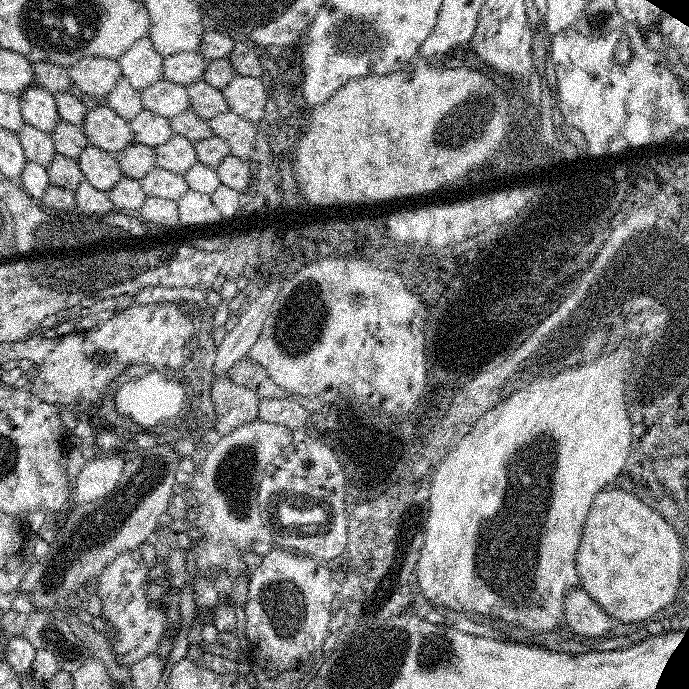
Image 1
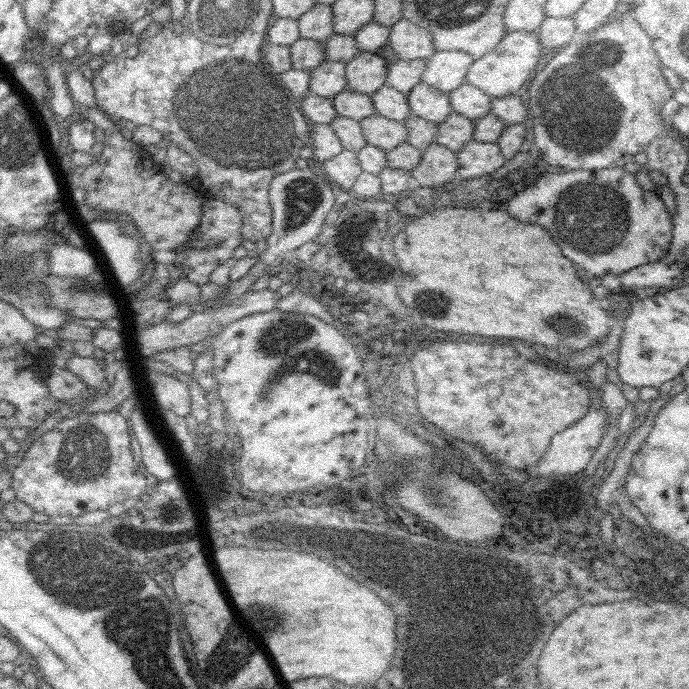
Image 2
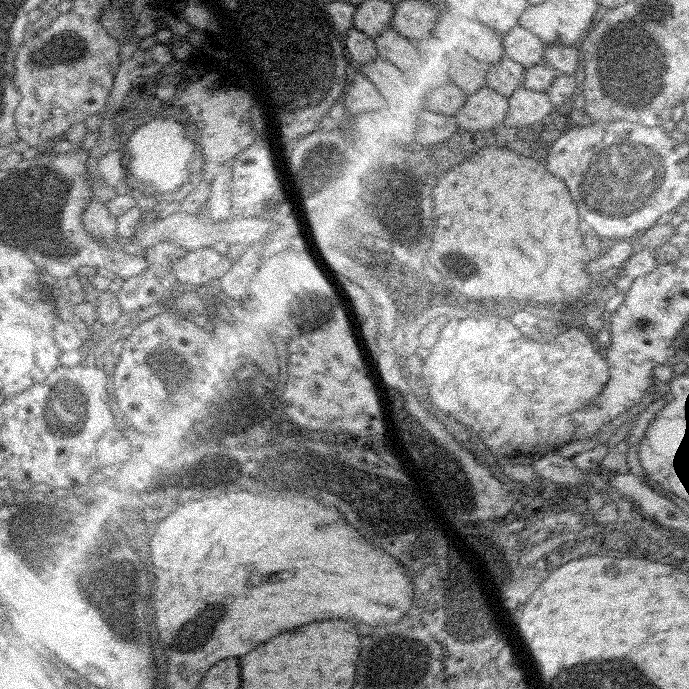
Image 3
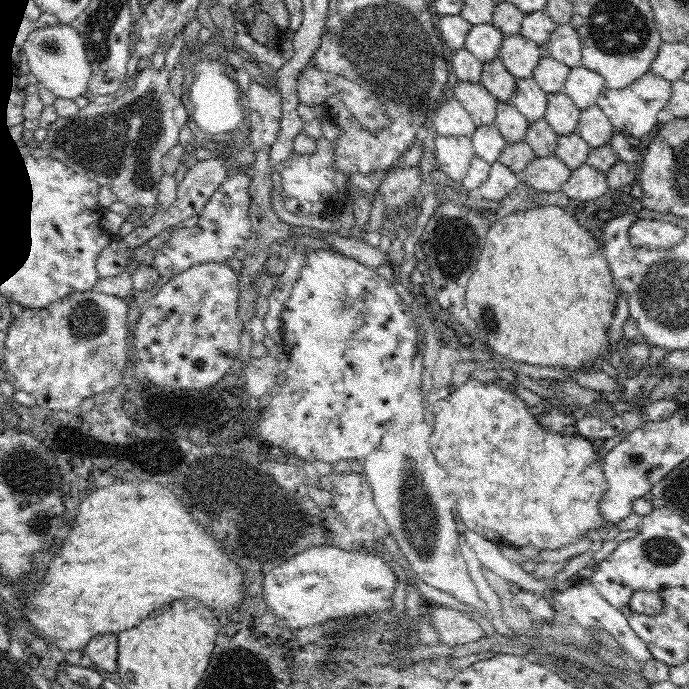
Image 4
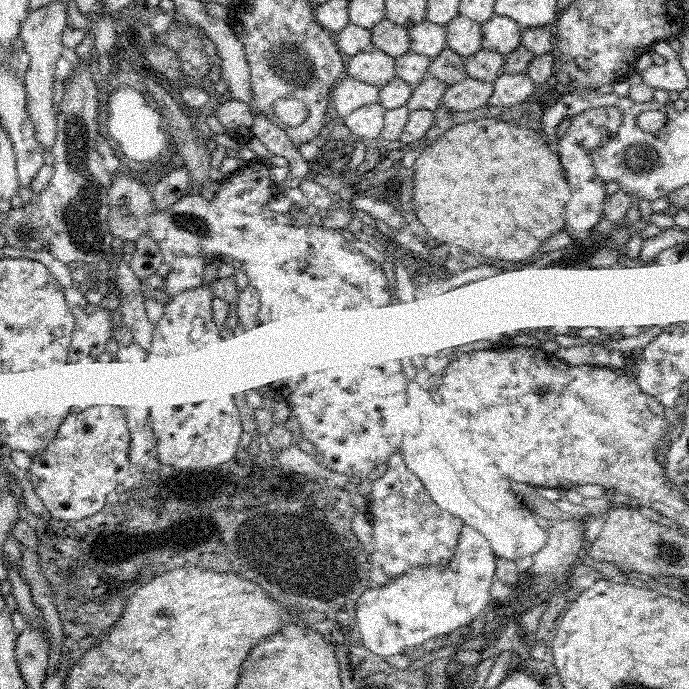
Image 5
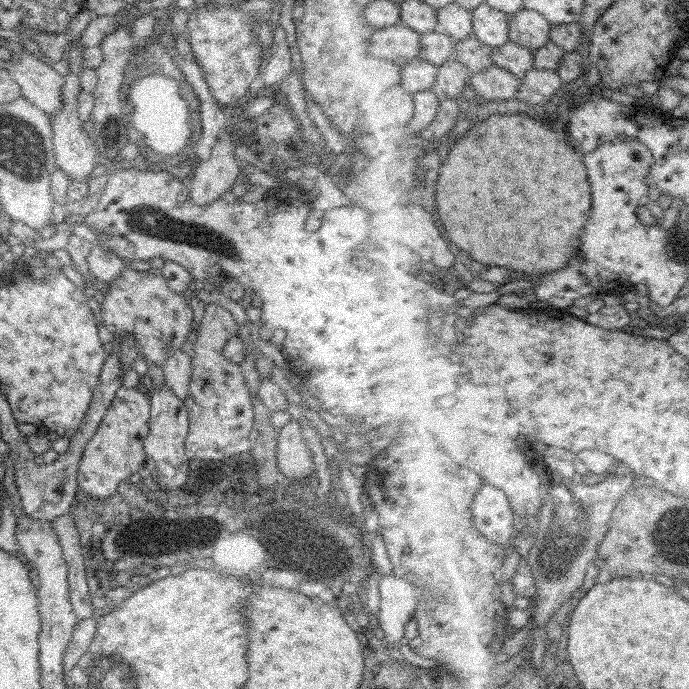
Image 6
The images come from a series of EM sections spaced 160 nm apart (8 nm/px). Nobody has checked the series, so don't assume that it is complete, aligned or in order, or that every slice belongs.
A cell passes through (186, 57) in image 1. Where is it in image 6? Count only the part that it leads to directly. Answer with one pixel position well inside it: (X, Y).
(529, 29)

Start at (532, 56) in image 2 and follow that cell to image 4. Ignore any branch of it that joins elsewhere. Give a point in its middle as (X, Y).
(635, 110)

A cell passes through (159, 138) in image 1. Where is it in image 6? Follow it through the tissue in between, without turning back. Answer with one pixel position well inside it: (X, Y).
(457, 21)

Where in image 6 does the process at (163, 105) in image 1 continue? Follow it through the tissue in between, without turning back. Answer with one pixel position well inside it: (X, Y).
(491, 26)

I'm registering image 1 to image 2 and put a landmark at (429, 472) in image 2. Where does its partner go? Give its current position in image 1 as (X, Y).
(492, 283)

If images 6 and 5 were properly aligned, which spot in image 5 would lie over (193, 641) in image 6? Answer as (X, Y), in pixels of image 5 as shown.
(167, 656)

